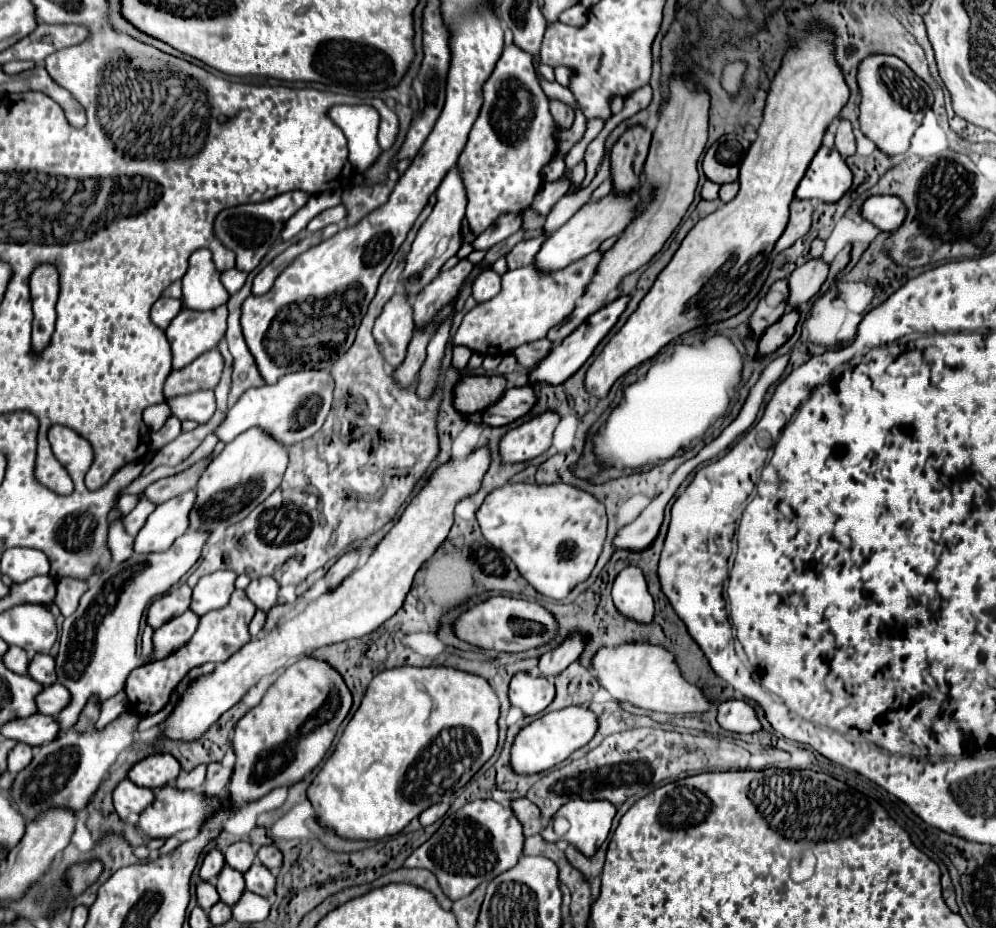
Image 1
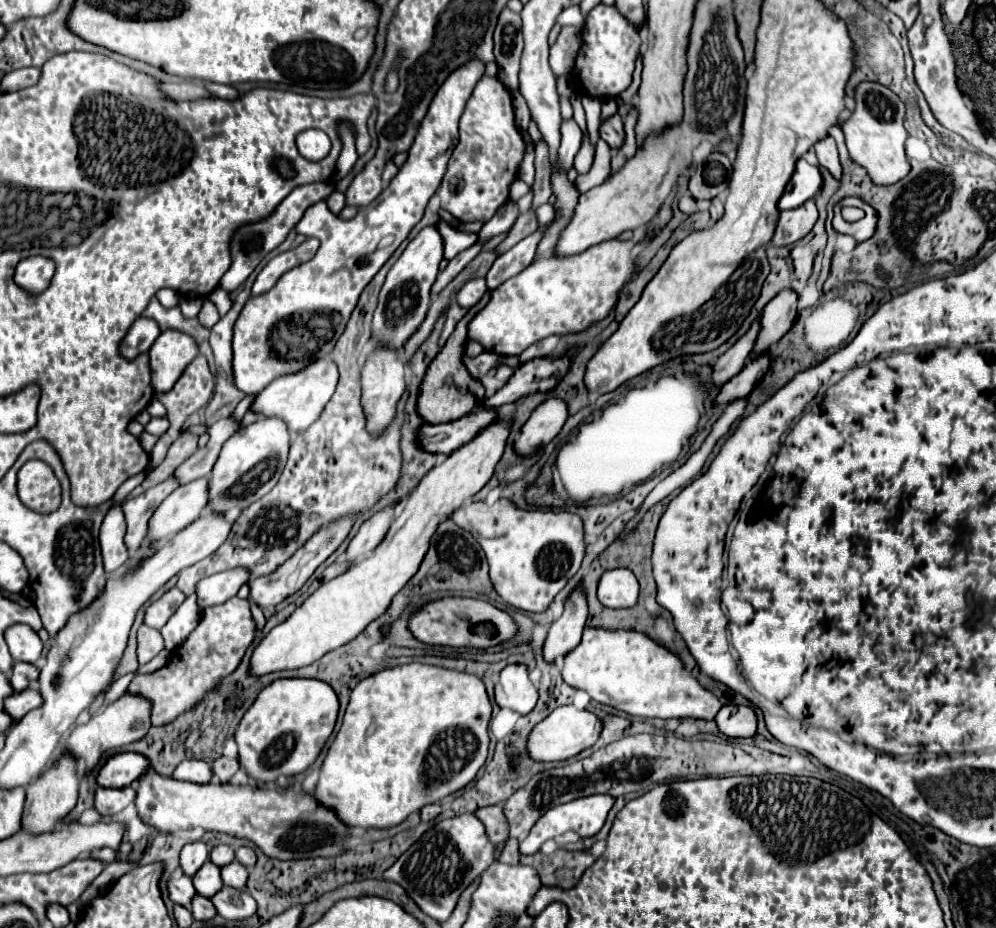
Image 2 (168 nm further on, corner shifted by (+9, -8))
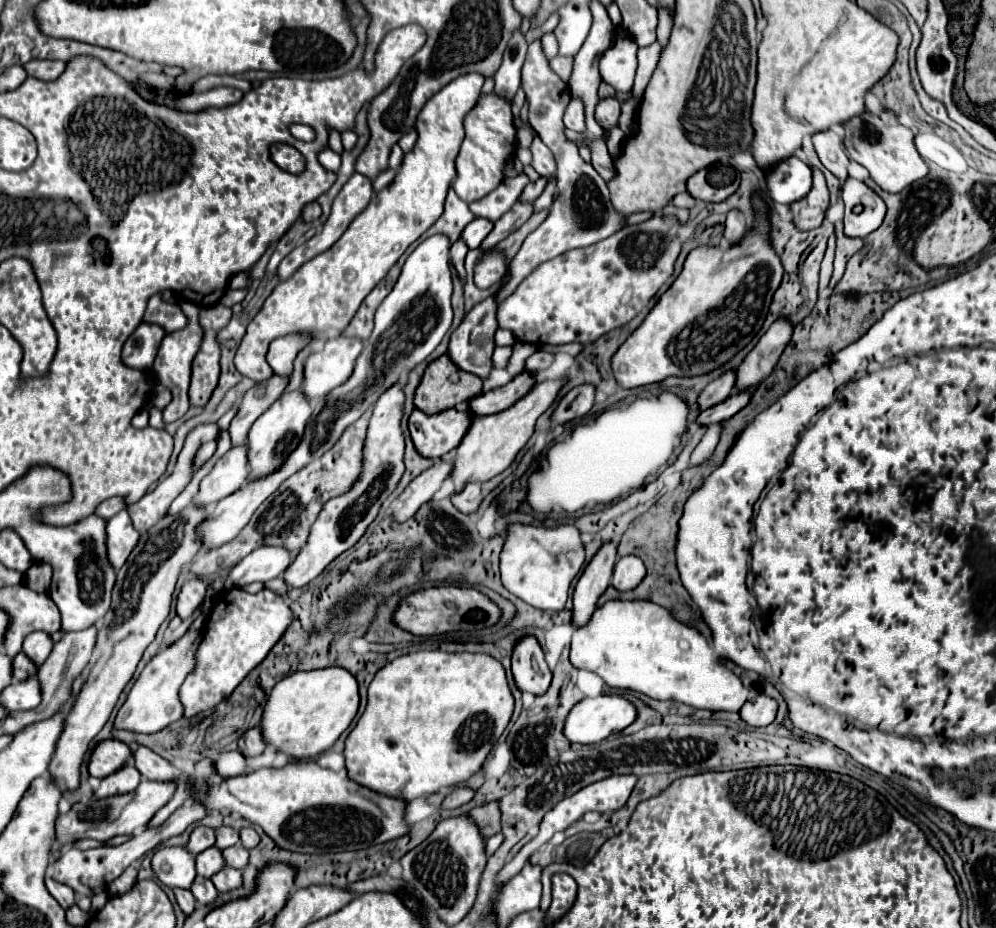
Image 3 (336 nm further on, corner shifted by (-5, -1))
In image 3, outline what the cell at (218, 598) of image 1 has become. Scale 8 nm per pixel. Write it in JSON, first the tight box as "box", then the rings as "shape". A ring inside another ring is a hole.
{"box":[224,546,294,590],"shape":[[[262,546],[238,562],[224,578],[224,590],[244,588],[252,582],[268,582],[284,574],[294,556],[280,546]]]}

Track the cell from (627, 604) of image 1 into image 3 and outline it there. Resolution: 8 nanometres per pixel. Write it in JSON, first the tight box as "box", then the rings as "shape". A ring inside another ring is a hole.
{"box":[612,556,646,592],"shape":[[[624,556],[614,566],[612,586],[620,592],[636,588],[646,576],[646,568],[638,556]]]}

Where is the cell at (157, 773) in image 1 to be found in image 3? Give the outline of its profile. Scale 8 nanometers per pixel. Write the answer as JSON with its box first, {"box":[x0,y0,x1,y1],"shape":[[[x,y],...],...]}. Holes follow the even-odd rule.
{"box":[88,740,132,778],"shape":[[[104,740],[94,748],[88,770],[94,778],[106,778],[126,766],[130,758],[132,750],[128,744],[120,740]]]}

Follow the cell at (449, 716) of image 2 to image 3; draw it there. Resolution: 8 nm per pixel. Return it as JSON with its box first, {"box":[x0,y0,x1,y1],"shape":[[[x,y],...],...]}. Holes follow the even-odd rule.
{"box":[346,650,514,802],"shape":[[[422,650],[380,668],[368,686],[368,704],[346,738],[348,776],[390,798],[412,802],[474,776],[502,736],[514,710],[500,662],[488,654]]]}

